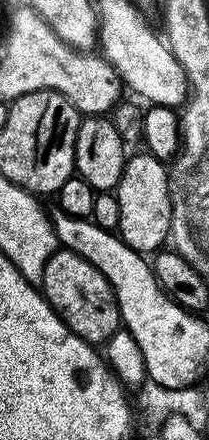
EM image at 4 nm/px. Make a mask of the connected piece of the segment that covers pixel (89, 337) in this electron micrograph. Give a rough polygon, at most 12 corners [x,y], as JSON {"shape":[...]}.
{"shape":[[59,247],[40,292],[72,333],[97,347],[121,325],[115,291]]}

